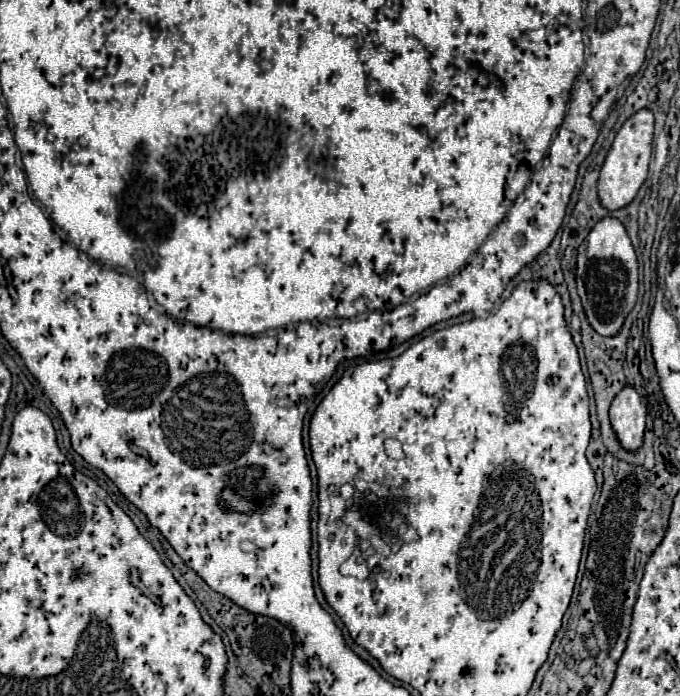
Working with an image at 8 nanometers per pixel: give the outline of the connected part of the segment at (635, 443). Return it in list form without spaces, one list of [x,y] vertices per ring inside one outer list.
[[[624,386],[614,396],[610,406],[610,424],[622,448],[634,452],[642,446],[646,426],[646,402],[632,386]]]

